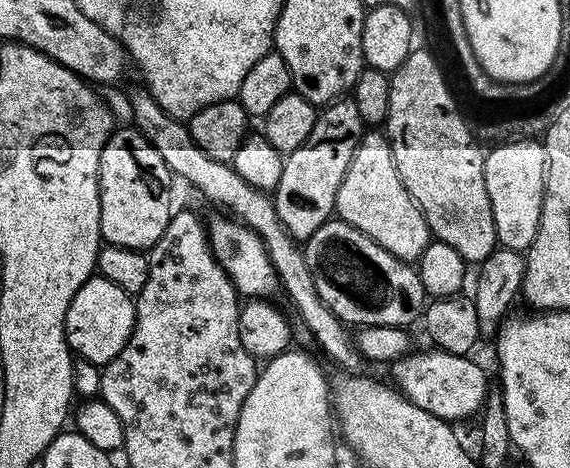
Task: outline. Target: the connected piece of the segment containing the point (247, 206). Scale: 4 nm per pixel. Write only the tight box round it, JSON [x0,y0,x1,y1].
[129,86,363,370]

